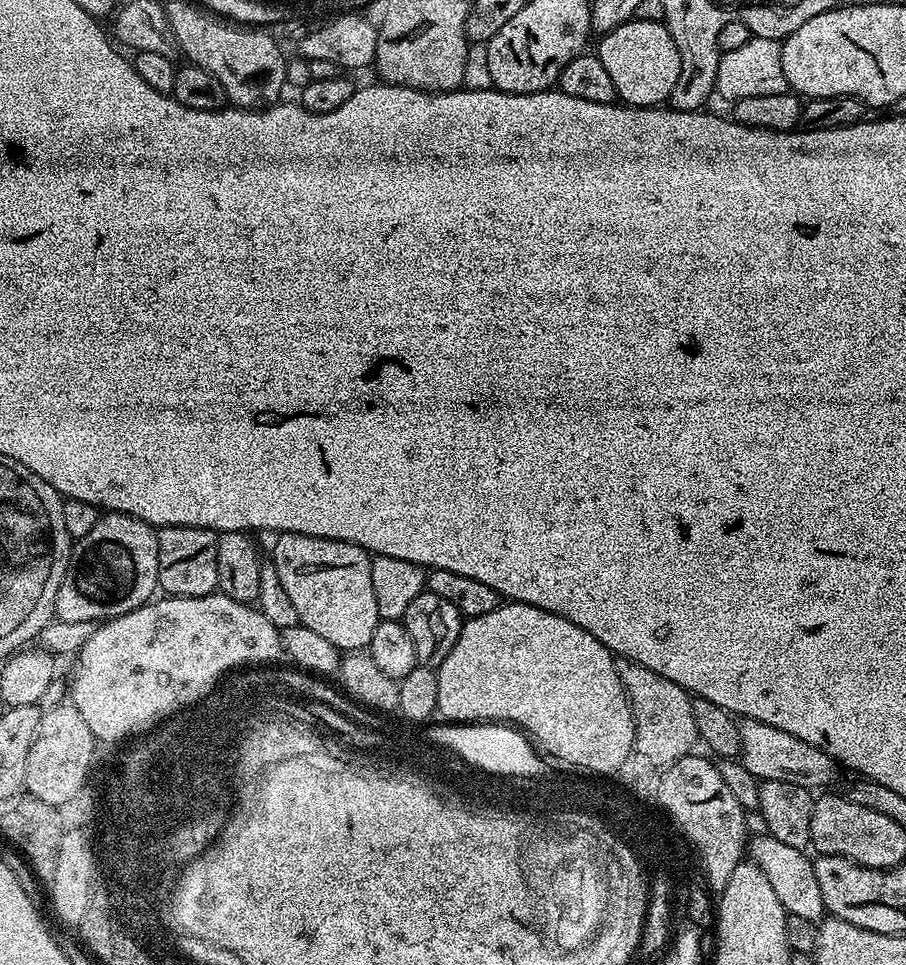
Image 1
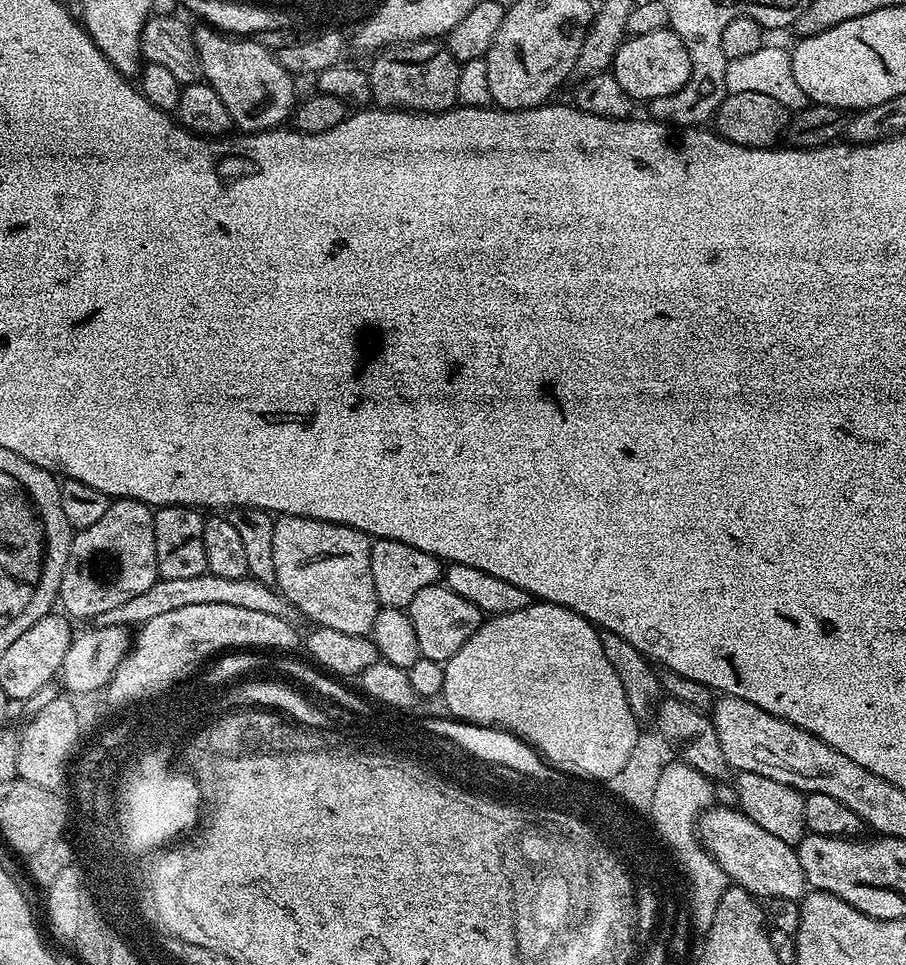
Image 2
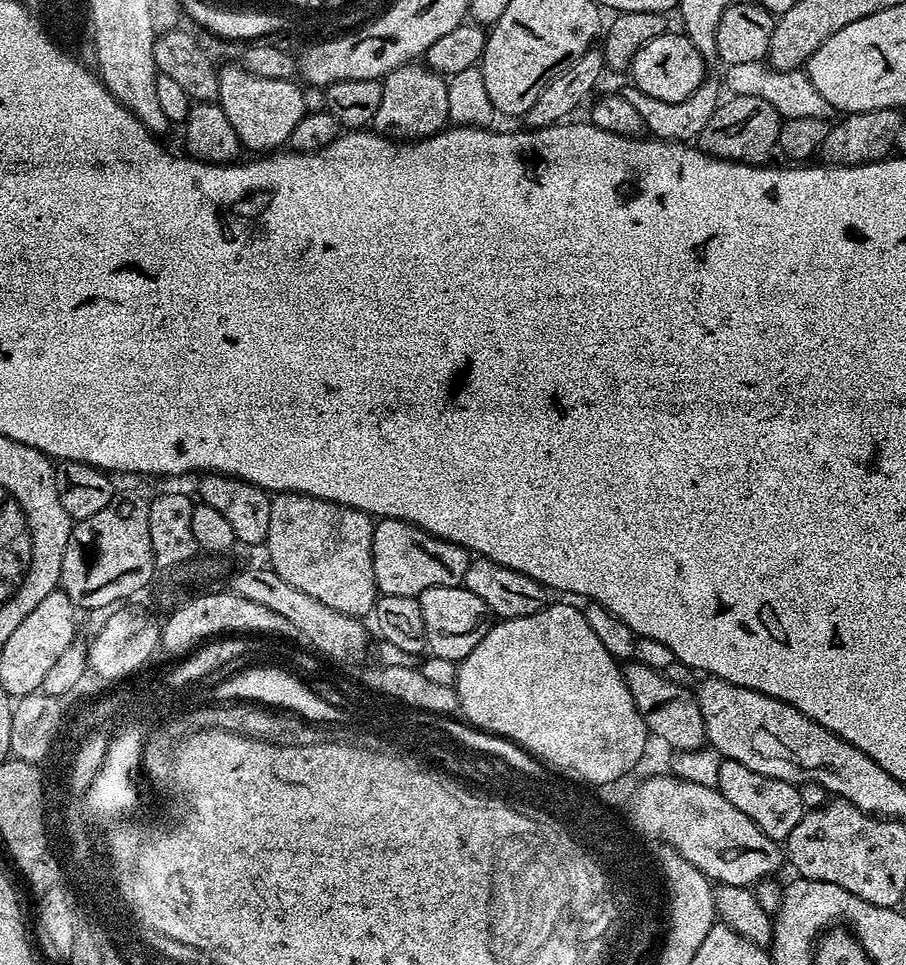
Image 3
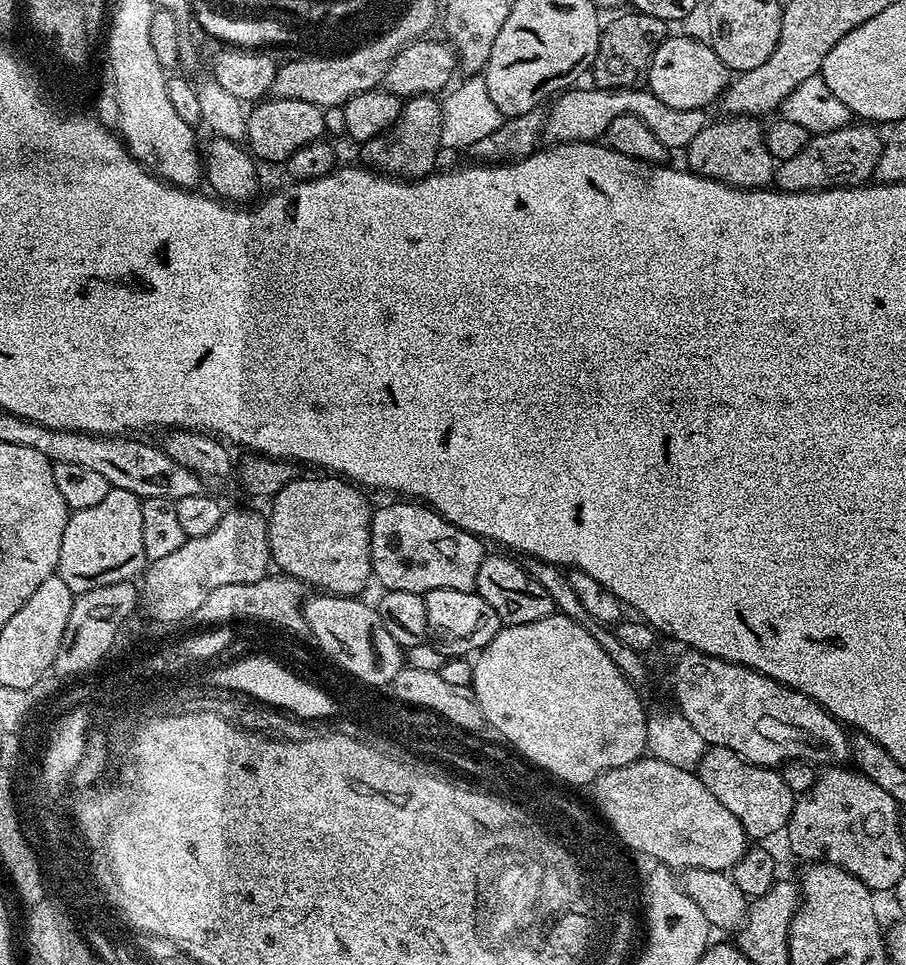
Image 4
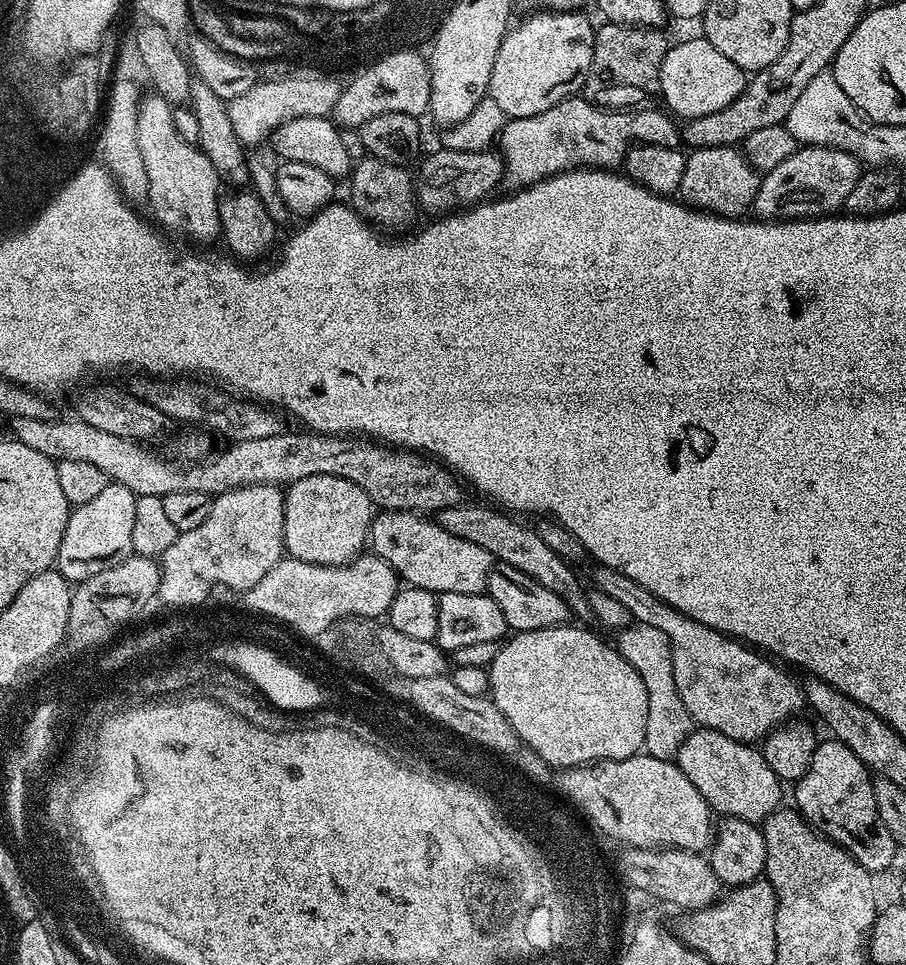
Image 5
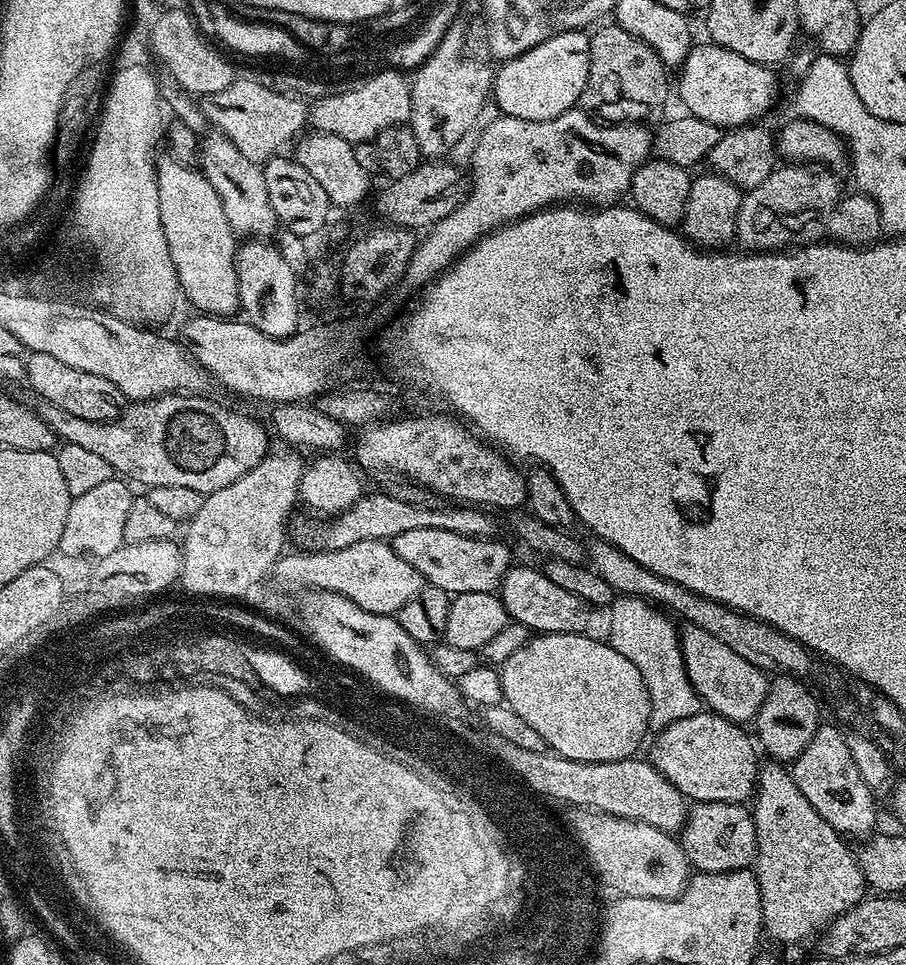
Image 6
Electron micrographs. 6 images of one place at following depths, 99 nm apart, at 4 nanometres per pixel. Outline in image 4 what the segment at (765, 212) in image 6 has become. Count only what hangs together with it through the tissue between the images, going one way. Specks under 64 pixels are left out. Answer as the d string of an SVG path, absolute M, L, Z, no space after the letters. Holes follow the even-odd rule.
M849 122L838 130L813 135L794 158L777 163L775 187L782 192L820 192L823 188L858 188L869 183L884 149L884 136L876 128L868 122Z

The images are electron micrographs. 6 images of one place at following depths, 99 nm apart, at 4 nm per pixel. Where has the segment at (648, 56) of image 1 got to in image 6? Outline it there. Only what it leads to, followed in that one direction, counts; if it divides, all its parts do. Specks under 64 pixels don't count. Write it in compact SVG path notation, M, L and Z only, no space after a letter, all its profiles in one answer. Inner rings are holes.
M711 42L697 43L683 64L678 69L680 75L680 100L684 103L683 111L690 116L702 118L702 122L710 122L722 130L740 128L744 124L759 121L772 108L776 95L780 92L780 80L776 77L775 67L750 62L742 58L742 54L734 54L734 50L726 50Z

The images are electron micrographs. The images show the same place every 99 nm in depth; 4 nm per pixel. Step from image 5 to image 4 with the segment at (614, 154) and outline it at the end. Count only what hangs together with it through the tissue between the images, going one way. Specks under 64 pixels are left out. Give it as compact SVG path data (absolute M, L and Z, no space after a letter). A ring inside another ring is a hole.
M573 86L557 95L551 101L550 111L546 116L546 136L549 141L561 144L574 142L599 141L605 130L622 114L634 114L634 118L642 118L659 140L670 150L687 150L694 137L710 123L709 113L703 108L694 110L674 110L674 106L666 106L655 94L643 87L635 88L598 88Z

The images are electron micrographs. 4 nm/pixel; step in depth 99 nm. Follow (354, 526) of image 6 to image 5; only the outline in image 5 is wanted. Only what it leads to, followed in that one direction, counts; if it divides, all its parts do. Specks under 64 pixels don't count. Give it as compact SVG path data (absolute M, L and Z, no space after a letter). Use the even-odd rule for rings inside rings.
M461 502L454 508L440 509L434 516L436 523L442 526L442 530L450 530L450 534L458 538L466 538L466 542L474 542L474 546L482 546L482 550L492 555L493 561L514 566L514 570L522 570L522 574L534 578L534 582L546 586L546 590L554 590L554 594L558 594L558 598L566 602L569 613L575 619L576 616L580 619L577 621L592 620L588 592L576 577L577 569L562 558L558 558L558 554L554 554L554 550L550 550L550 546L546 546L546 542L538 538L535 527L527 528L526 525L516 521L519 519L495 507L483 508L480 504L468 503Z

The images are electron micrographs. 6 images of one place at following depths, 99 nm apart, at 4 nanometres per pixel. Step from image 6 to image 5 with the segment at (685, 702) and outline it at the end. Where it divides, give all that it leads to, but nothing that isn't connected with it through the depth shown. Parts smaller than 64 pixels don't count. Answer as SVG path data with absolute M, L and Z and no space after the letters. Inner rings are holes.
M633 623L631 628L619 633L618 651L634 670L638 670L638 678L646 685L646 734L644 735L643 751L654 758L671 761L682 742L694 731L694 723L686 706L678 696L674 684L673 667L671 666L671 646L668 637L653 626Z

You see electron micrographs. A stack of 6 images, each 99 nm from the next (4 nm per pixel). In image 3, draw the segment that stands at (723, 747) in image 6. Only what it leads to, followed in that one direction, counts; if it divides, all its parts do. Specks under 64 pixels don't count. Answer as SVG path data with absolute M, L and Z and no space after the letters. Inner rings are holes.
M721 759L716 788L723 794L725 804L742 810L742 814L746 814L746 818L750 818L750 822L754 822L754 826L766 834L766 838L777 842L787 841L790 830L798 826L806 811L797 785L789 780L758 774L758 770L742 766L742 762Z

